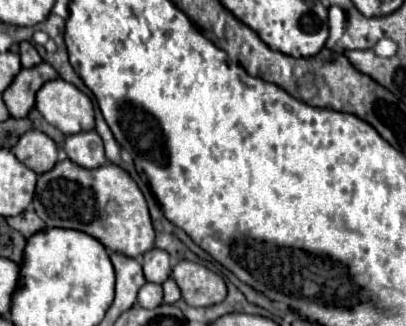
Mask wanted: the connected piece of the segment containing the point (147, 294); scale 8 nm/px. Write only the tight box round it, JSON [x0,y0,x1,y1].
[135,283,163,309]

